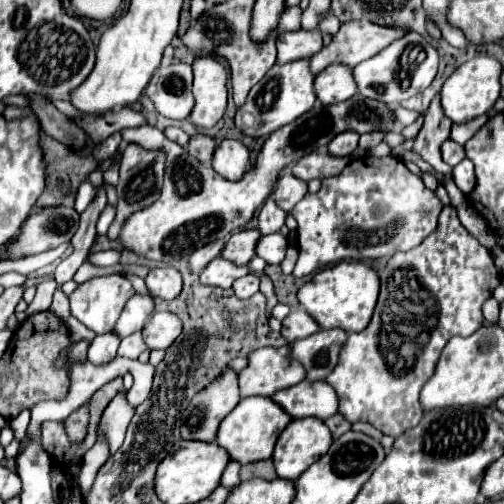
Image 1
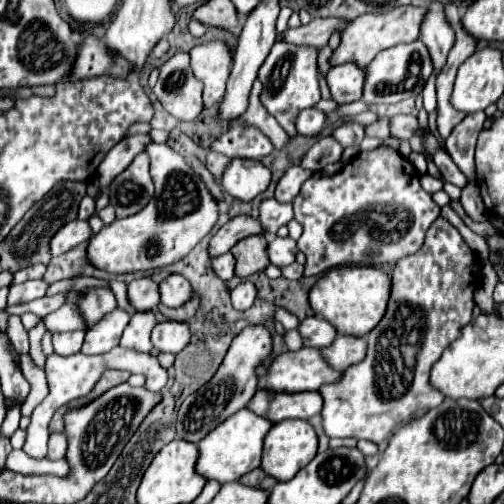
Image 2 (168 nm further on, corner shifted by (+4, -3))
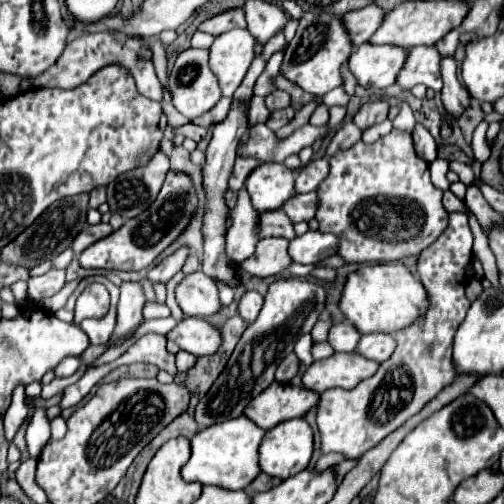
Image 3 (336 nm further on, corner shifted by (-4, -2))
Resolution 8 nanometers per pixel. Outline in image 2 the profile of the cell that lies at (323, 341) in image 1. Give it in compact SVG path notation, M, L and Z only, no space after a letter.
M338 335L332 345L320 349L324 361L338 371L344 371L346 365L352 365L360 359L364 359L366 345L364 337L352 337L352 335Z

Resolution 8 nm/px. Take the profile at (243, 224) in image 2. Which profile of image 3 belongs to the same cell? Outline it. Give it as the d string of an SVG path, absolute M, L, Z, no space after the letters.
M276 210L276 212L264 212L262 214L262 218L260 218L260 236L262 238L282 236L286 240L292 240L292 238L296 238L296 232L294 232L292 220L282 210Z

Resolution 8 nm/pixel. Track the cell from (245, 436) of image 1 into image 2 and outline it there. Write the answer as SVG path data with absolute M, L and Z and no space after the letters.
M248 407L240 409L238 413L228 417L228 421L224 421L220 427L216 427L212 433L208 433L208 437L204 437L204 441L198 443L200 459L196 463L198 465L196 471L200 475L204 475L206 479L216 479L220 483L238 481L244 473L260 467L264 437L270 431L270 427L272 427L272 423L268 419L256 415Z

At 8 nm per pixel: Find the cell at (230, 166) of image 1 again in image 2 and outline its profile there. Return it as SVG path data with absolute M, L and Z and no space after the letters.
M232 159L222 175L222 187L228 195L250 201L270 185L270 171L256 159Z

